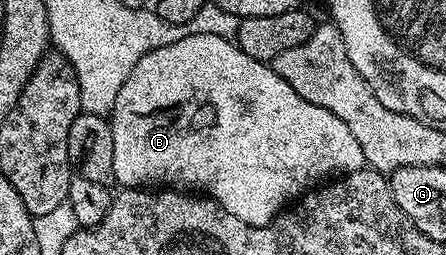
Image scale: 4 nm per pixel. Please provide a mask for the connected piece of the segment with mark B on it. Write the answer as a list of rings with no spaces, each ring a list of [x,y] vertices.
[[[210,35],[183,37],[183,41],[175,41],[171,45],[163,45],[159,49],[155,49],[151,53],[147,53],[143,56],[131,69],[127,81],[123,81],[123,89],[119,89],[119,97],[115,97],[115,109],[109,119],[109,124],[111,125],[111,137],[115,141],[115,169],[113,170],[113,178],[118,184],[121,182],[120,186],[122,188],[172,189],[182,193],[200,193],[202,196],[215,200],[223,209],[227,209],[227,213],[231,213],[231,217],[239,217],[239,221],[243,221],[252,227],[262,227],[270,223],[275,216],[281,214],[286,205],[292,204],[294,200],[304,195],[305,192],[310,190],[314,185],[320,184],[326,177],[332,176],[334,173],[359,171],[366,166],[365,158],[363,157],[363,149],[359,149],[359,141],[355,141],[355,136],[351,134],[351,129],[347,129],[347,125],[343,125],[343,121],[339,121],[339,117],[335,117],[335,113],[327,113],[327,109],[323,109],[319,105],[311,105],[311,101],[303,101],[303,97],[299,97],[299,93],[295,93],[295,89],[291,89],[291,85],[287,85],[287,81],[283,81],[283,77],[279,77],[279,73],[275,73],[270,64],[260,63],[251,57],[247,57],[247,53],[243,53],[243,49],[239,49],[233,39],[224,39],[223,37],[211,37]]]

